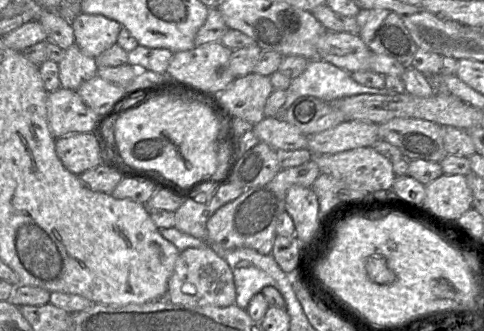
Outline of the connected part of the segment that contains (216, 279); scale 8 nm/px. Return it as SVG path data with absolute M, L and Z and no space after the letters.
M210 245L205 248L187 248L181 251L177 258L169 280L166 299L173 304L196 307L233 305L236 302L233 272L228 263Z

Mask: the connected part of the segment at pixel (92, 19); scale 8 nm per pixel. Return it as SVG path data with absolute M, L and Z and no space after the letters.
M78 14L71 22L75 44L87 55L98 57L117 43L121 24L103 15Z

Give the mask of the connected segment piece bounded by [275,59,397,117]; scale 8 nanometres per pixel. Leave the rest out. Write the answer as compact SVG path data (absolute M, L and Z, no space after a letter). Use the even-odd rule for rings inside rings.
M322 59L310 60L304 72L291 80L286 93L286 101L275 117L282 117L295 100L303 96L313 96L325 102L333 102L361 94L397 94L385 87L372 88L360 85L353 80L351 73Z

